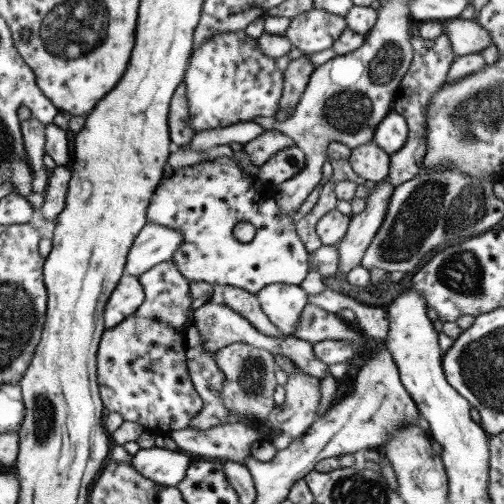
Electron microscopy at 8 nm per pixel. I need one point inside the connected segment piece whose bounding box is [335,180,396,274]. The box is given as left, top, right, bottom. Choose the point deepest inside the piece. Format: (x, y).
(363, 227)

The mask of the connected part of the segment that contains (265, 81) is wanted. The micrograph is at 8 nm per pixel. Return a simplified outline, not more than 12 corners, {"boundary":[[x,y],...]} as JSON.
{"boundary":[[242,29],[194,47],[198,134],[276,116],[284,74]]}

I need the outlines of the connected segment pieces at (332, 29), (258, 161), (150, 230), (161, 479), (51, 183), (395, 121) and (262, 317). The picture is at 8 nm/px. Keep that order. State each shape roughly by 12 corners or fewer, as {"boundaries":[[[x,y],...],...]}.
{"boundaries":[[[313,8],[285,37],[308,55],[332,47],[345,17]],[[266,130],[242,149],[260,167],[272,154],[296,145],[279,131]],[[147,223],[124,271],[138,277],[170,261],[180,233]],[[139,448],[131,465],[144,478],[173,487],[191,462],[181,450]],[[54,167],[48,177],[44,220],[64,211],[72,171]],[[392,111],[376,126],[372,142],[390,156],[404,147],[404,116]],[[224,285],[224,304],[266,336],[283,336],[257,295]]]}

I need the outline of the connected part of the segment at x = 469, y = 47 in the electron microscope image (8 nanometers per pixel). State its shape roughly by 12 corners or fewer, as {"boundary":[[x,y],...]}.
{"boundary":[[474,19],[450,20],[445,32],[456,56],[493,44]]}

